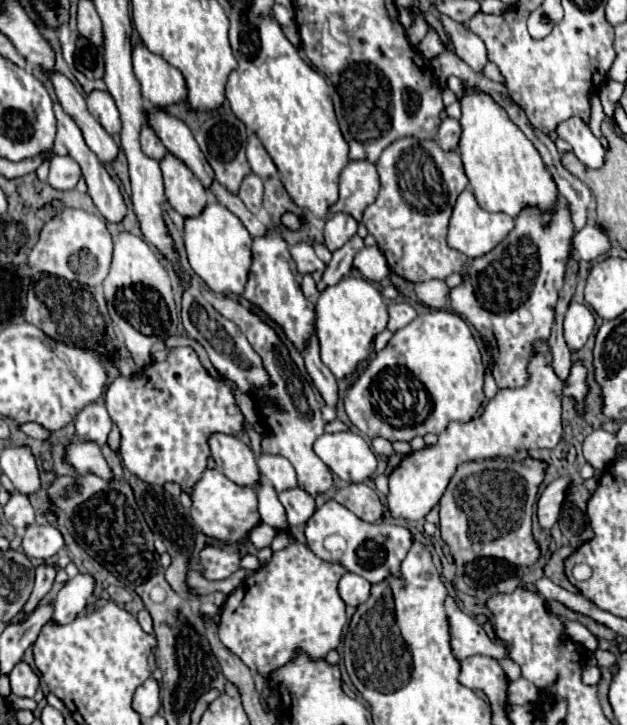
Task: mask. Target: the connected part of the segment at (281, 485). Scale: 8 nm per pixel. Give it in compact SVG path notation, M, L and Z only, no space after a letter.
M262 454L258 458L258 468L264 480L268 480L276 492L284 492L288 488L296 488L296 472L292 464L282 458L282 456L272 456L272 454Z

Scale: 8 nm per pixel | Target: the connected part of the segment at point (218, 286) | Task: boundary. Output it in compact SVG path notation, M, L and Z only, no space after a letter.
M210 202L200 216L186 218L184 244L192 270L208 284L210 290L238 296L244 292L252 264L252 236L228 208L218 202Z

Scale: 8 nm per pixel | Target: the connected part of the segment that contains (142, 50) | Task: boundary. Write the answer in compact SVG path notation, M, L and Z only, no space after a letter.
M142 42L132 48L132 64L136 78L142 84L142 96L154 106L168 106L184 102L186 86L182 74L170 66L162 56L150 52Z

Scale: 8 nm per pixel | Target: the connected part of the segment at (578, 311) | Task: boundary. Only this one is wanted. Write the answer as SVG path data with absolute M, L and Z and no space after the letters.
M572 300L568 306L568 312L564 316L564 340L572 354L578 352L586 344L592 330L594 330L592 310L588 306Z

